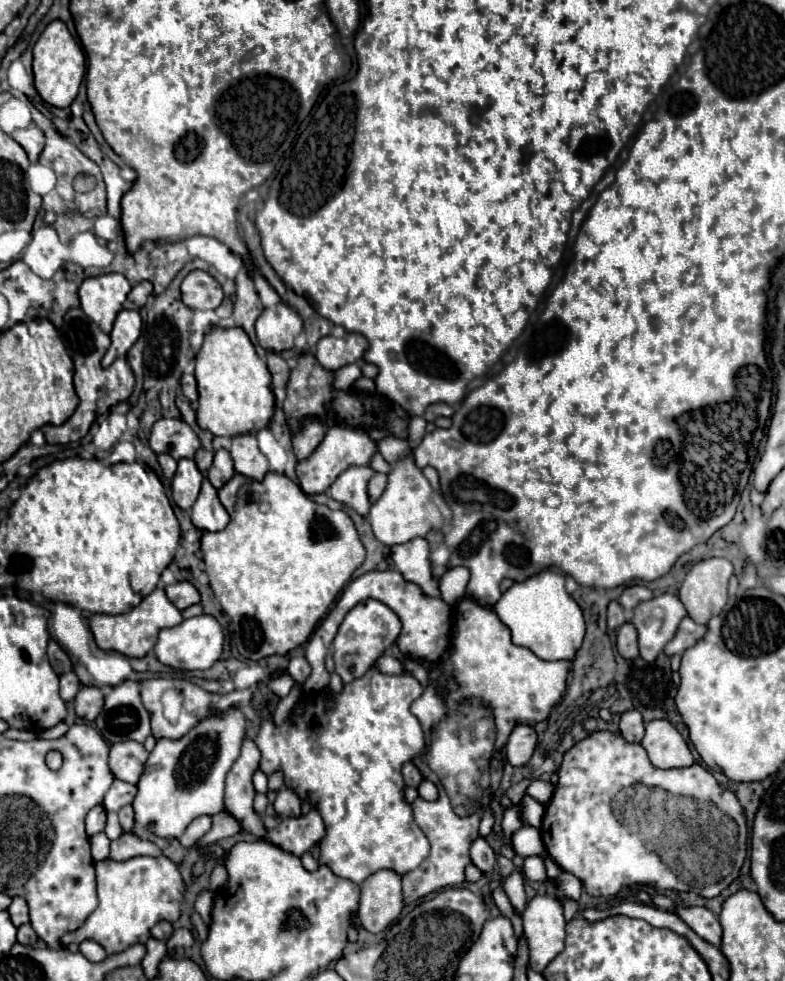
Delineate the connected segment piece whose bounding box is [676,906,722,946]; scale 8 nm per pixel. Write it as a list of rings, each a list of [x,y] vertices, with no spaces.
[[[676,906],[676,914],[678,914],[700,938],[704,938],[706,942],[710,942],[710,944],[714,944],[714,946],[720,946],[720,942],[722,942],[722,926],[720,926],[718,918],[716,918],[708,908],[698,908],[698,906],[682,908],[682,906]]]

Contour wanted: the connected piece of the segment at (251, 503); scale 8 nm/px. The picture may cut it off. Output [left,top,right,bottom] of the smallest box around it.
[200,472,366,660]

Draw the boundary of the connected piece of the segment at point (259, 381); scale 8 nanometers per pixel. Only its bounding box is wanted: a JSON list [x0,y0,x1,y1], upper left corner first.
[196,326,274,436]

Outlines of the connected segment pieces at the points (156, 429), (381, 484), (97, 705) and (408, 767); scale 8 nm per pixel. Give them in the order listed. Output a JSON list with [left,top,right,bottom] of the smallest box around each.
[[150,418,200,460],[368,474,386,502],[74,686,104,722],[402,762,422,788]]

